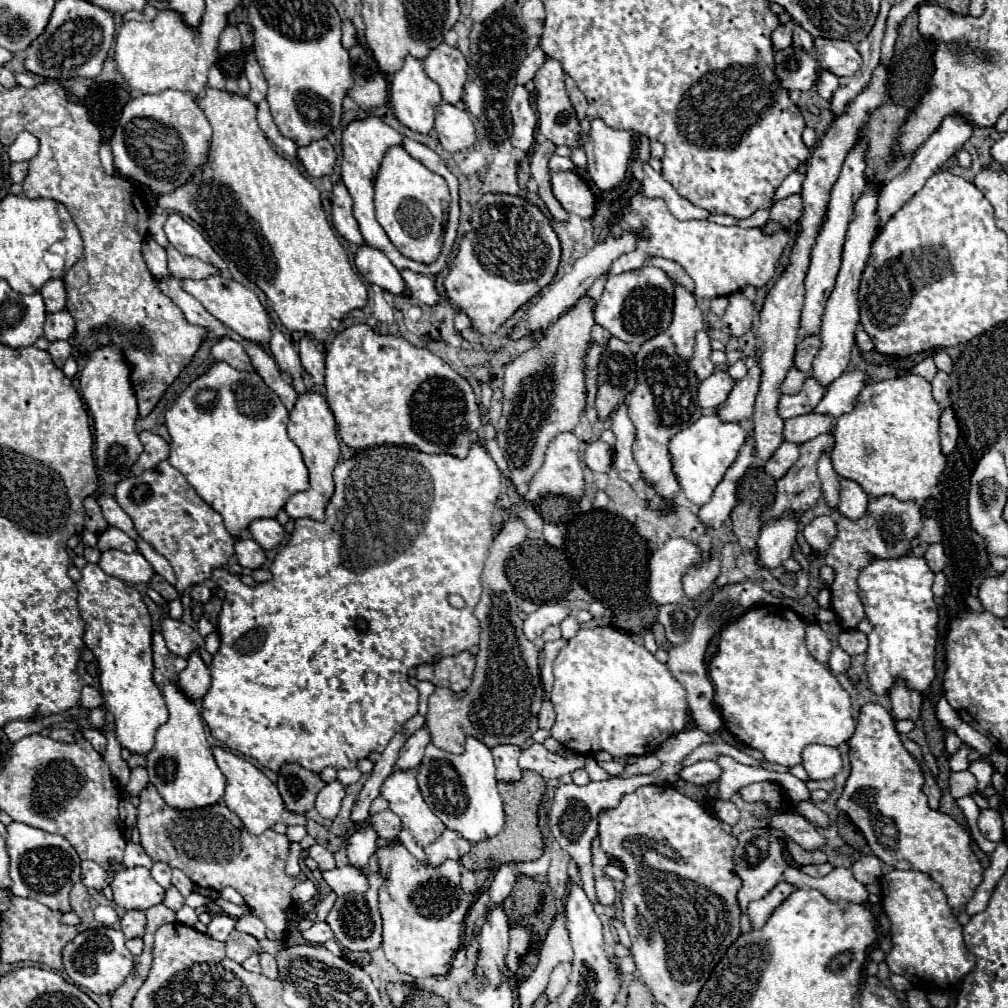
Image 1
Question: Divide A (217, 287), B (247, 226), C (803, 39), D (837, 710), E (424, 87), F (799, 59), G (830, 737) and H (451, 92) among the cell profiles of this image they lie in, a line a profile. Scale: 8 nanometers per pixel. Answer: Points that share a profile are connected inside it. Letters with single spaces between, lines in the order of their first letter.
A
B
C
D G
E
F
H

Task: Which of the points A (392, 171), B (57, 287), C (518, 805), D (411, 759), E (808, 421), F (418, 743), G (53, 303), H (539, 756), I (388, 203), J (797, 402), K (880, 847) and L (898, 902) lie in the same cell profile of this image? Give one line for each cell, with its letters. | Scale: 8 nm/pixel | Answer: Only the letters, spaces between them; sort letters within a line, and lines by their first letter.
A I
B G
C
D F
E
H
J
K
L

